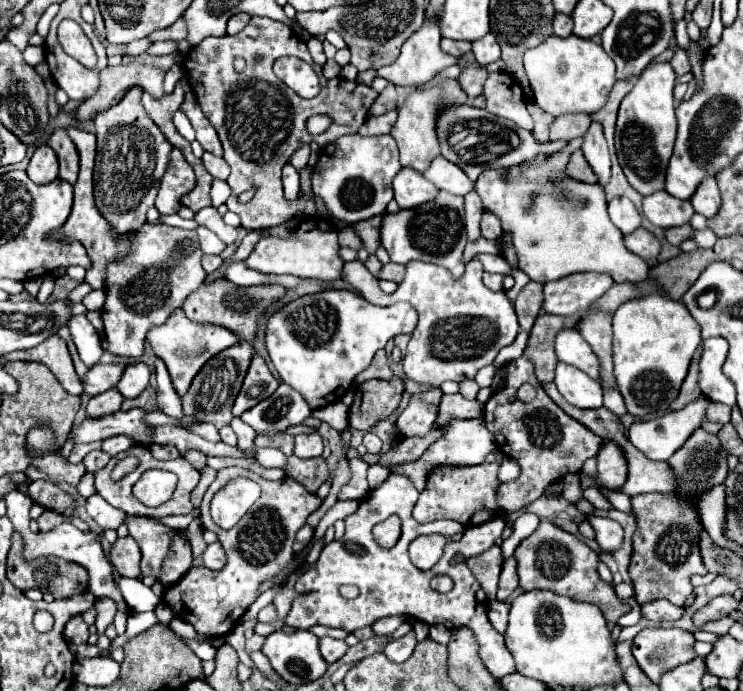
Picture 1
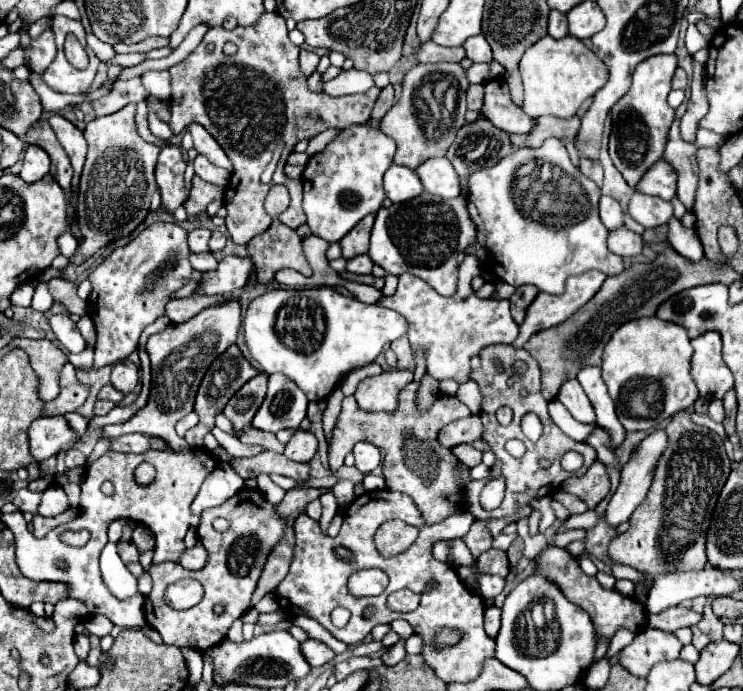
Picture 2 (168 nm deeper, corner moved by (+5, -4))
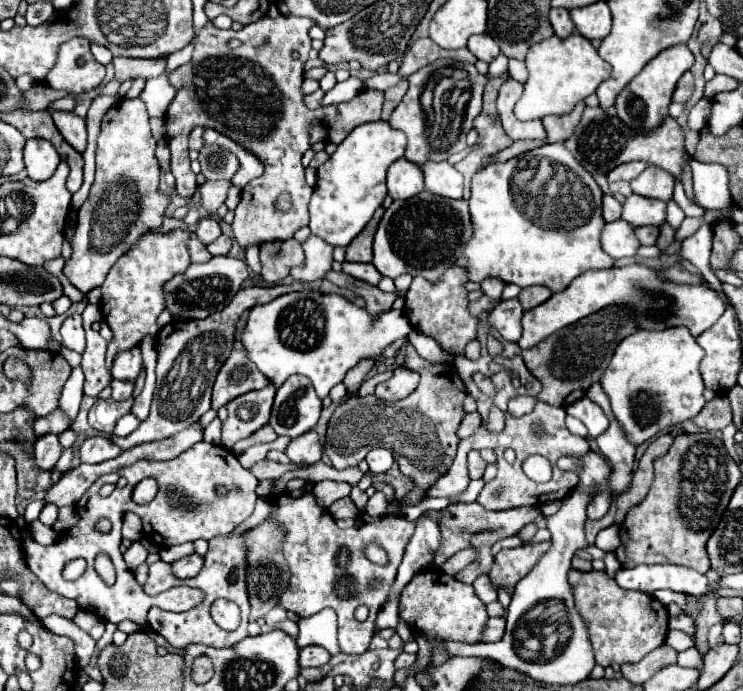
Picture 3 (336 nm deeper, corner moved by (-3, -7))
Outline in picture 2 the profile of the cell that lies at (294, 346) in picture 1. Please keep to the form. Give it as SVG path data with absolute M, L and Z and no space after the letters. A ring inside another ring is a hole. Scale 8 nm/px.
M310 288L310 290L270 290L264 296L252 300L244 318L246 346L266 374L284 374L306 394L310 402L326 400L342 378L352 370L368 366L376 360L382 348L408 332L406 318L382 306L362 304L352 296L344 296L332 288Z

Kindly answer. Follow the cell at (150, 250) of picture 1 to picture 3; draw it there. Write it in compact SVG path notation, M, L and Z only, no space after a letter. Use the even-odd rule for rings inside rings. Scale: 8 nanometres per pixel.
M176 229L172 233L142 233L140 239L124 253L116 265L110 269L106 281L102 283L100 311L104 321L114 331L114 339L108 345L108 367L116 353L140 345L146 335L156 335L156 317L164 311L164 281L172 273L180 273L190 265L188 257L188 231Z

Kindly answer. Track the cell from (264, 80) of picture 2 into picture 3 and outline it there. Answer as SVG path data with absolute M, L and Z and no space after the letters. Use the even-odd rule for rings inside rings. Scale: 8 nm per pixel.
M264 15L256 23L244 25L242 31L222 31L208 21L196 33L192 59L168 75L170 85L176 89L176 97L166 111L166 139L172 153L176 191L184 199L192 197L198 187L188 146L190 131L198 125L216 129L236 143L246 145L246 149L252 149L266 165L264 175L242 189L242 199L236 207L232 229L236 241L244 249L266 241L286 241L296 229L308 225L312 187L304 181L304 167L300 163L304 151L316 141L334 141L338 145L358 125L380 119L384 93L374 89L364 89L352 101L316 111L304 105L302 75L312 41L308 31L314 25L316 21L310 17L278 15L272 19ZM232 39L242 41L242 45L232 49L228 45ZM294 51L298 59L292 57ZM282 193L290 195L292 207L288 211L276 209L276 199Z

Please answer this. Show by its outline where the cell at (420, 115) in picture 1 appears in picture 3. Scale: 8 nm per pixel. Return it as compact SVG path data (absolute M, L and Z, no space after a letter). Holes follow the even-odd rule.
M438 59L412 73L408 83L408 93L390 117L390 125L404 131L408 137L404 157L422 165L424 161L446 161L452 153L464 151L472 121L482 111L482 93L488 83L486 75L480 75L472 63Z

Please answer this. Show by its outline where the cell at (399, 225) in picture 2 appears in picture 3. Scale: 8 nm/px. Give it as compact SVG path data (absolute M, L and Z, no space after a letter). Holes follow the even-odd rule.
M422 191L412 199L394 201L374 235L374 267L380 275L396 279L402 273L422 275L424 279L438 281L440 275L462 257L462 249L472 237L472 223L468 213L468 201L446 199L434 193Z

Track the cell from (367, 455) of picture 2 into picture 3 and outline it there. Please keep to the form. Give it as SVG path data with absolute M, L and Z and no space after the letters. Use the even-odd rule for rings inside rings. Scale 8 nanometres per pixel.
M376 447L376 449L372 449L372 451L368 453L366 461L368 461L368 465L370 465L370 473L374 473L374 475L380 475L380 473L386 473L386 471L392 467L392 463L394 463L394 457L392 457L390 449Z

